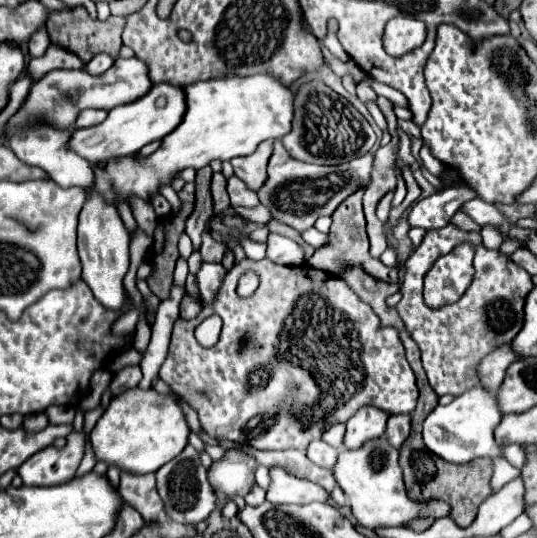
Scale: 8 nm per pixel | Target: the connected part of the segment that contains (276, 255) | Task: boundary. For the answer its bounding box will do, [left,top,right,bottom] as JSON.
[267,234,305,266]

